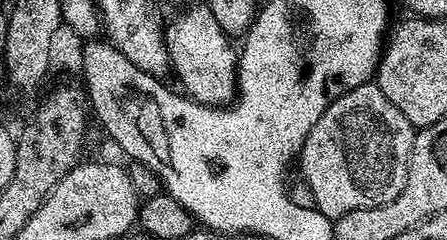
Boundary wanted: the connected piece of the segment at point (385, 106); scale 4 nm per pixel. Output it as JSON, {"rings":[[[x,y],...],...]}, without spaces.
{"rings":[[[377,84],[357,86],[341,94],[327,108],[324,116],[316,120],[312,132],[306,137],[306,143],[302,145],[302,174],[306,177],[306,186],[310,189],[311,196],[314,197],[313,205],[325,218],[333,220],[396,200],[408,176],[408,160],[415,133],[415,127],[386,99]]]}

